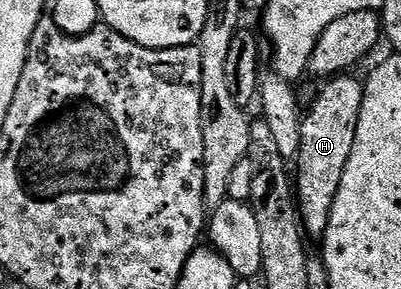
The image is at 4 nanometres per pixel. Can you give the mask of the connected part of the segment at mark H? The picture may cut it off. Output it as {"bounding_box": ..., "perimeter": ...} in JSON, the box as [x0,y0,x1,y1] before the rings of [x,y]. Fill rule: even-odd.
{"bounding_box":[297,75,364,238],"perimeter":[[[355,75],[332,77],[320,91],[311,110],[306,110],[299,130],[299,181],[297,180],[297,200],[299,217],[303,220],[303,228],[308,238],[322,238],[329,227],[329,219],[333,211],[333,203],[337,199],[337,191],[341,187],[341,175],[345,175],[345,163],[349,163],[349,155],[353,155],[353,143],[357,139],[357,119],[361,119],[361,103],[363,102],[364,82]]]}

